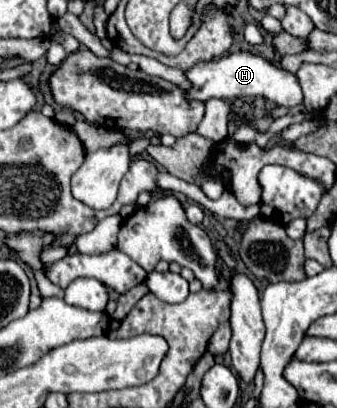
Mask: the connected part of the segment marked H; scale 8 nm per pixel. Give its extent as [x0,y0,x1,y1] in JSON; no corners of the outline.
[185,52,303,108]

